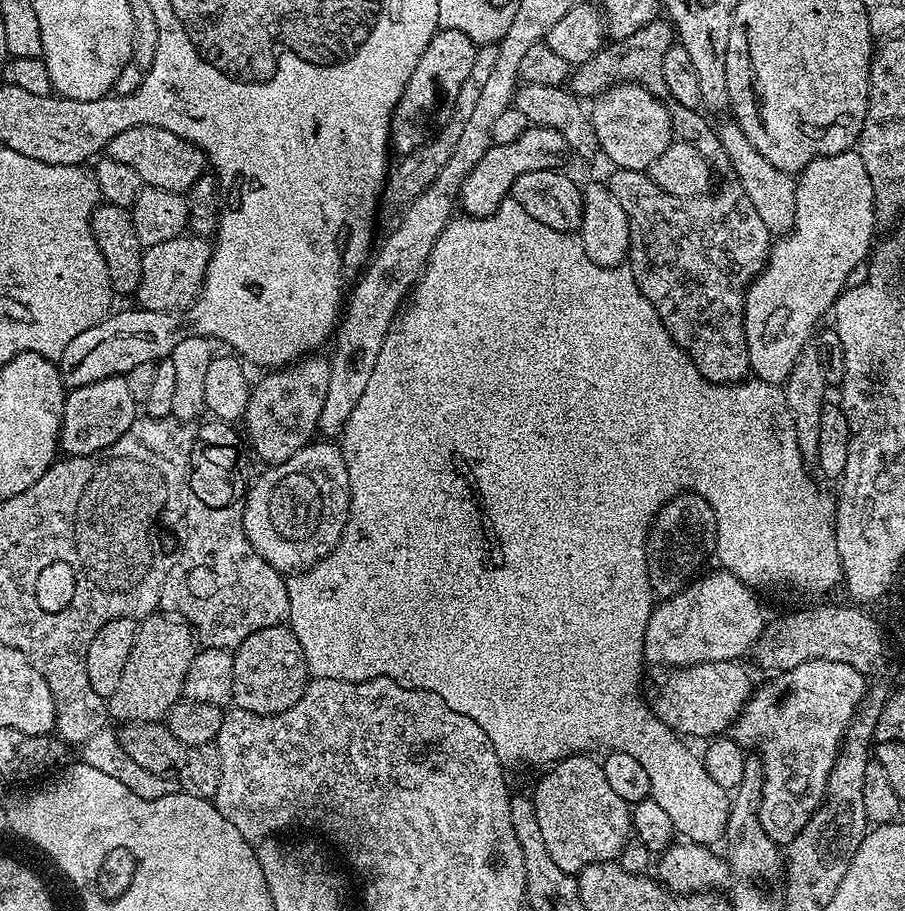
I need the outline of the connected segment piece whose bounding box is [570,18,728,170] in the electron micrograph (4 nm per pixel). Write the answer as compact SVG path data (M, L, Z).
M664 18L652 20L646 26L642 26L642 30L630 34L630 38L613 40L607 46L601 48L598 54L594 54L594 58L575 65L570 76L570 91L581 98L595 98L605 88L617 82L628 81L641 84L650 94L654 94L654 98L658 98L658 102L662 102L662 106L666 106L668 117L672 120L672 131L675 139L685 140L693 144L707 158L713 169L727 169L726 150L722 150L720 133L714 127L714 124L712 128L711 122L708 121L711 119L695 108L682 106L682 102L678 102L678 98L674 98L670 86L666 86L666 74L662 74L662 62L666 58L666 50L670 50L673 42L673 25Z

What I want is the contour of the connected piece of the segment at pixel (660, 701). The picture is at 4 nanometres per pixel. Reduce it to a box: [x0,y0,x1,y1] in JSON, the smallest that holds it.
[650,660,754,738]

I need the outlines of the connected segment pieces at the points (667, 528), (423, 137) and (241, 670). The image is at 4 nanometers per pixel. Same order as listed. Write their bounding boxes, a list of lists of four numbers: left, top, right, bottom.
[[646,492,718,600],[390,28,478,153],[232,623,310,716]]

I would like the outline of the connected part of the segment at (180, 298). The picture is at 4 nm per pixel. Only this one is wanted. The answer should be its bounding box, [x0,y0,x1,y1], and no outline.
[134,234,213,311]

